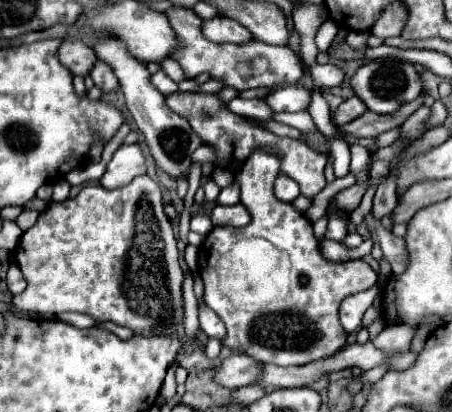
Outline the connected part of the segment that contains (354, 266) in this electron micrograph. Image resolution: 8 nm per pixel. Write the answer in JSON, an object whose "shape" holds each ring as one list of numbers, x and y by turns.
{"shape":[[254,152,242,166,242,170,236,174,236,180,238,180,238,186,242,190,242,198,240,202,250,210,252,214,252,222,250,224,235,228,231,226,216,226,212,232,206,236,206,240,202,242,200,246,200,260,198,260,198,268,200,268,200,276,204,280,204,304,208,308,212,308,220,320,224,322,228,334,226,334,226,340,224,340,224,346,230,346,230,348,240,348,240,352,256,358,256,360,264,360,264,364,276,364,276,366,304,366,304,364,310,364,310,362,316,362,316,360,322,360,322,358,330,358,334,356,344,344,346,344,346,330,342,328,340,320,338,320,338,306,340,302,350,296,350,294,356,294,356,292,364,292,364,290,370,290,376,286,378,282,378,274,364,262,364,260,350,260,350,262,328,262,322,258,322,254,318,252,318,240,314,238,312,234,312,224,310,220,296,212,292,208,292,204,286,204,282,200,278,200,274,196,274,180,278,176,278,160,272,156,272,154,266,154,266,152]]}

